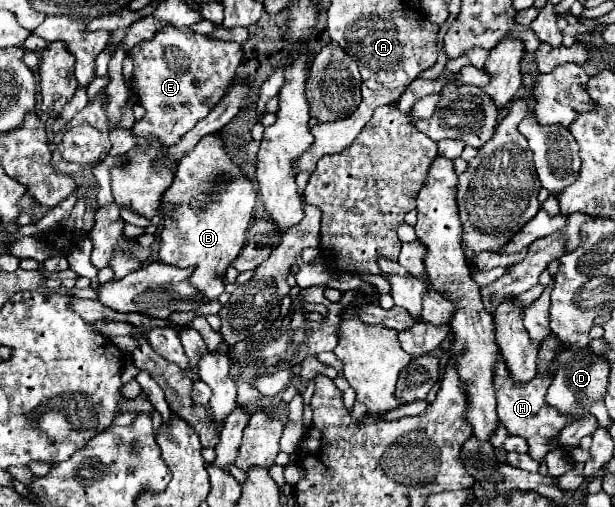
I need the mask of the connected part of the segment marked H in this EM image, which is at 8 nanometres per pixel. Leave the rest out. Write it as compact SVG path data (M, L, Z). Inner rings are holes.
M497 355L497 361L495 361L493 369L495 369L493 387L495 387L495 395L497 395L497 415L499 415L499 419L505 423L509 435L519 435L519 437L523 437L527 441L527 445L529 445L527 455L531 459L535 459L537 463L543 463L545 455L549 451L559 449L557 437L563 431L563 427L567 427L571 423L571 417L567 413L561 413L559 409L545 403L547 387L551 385L559 365L555 361L551 361L549 367L545 369L545 373L543 375L537 373L537 377L533 377L529 383L517 383L511 377L511 373L509 373L509 369L507 369L501 355Z

